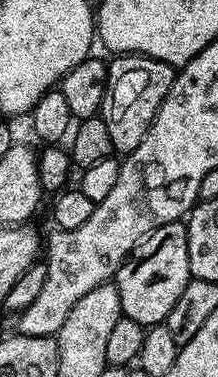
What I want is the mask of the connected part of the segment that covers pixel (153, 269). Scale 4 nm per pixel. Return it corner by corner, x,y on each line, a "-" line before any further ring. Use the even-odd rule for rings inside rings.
180,221
162,225
156,231
145,235
129,252
127,259
115,273
114,282
120,298
121,316
130,321
138,321
138,325
142,325
145,329
163,324
167,320
170,309
174,309
174,301
178,301
178,297
182,297
182,289
186,289
191,278
187,226

